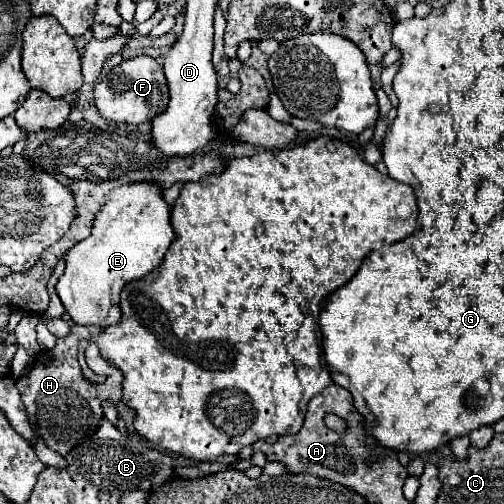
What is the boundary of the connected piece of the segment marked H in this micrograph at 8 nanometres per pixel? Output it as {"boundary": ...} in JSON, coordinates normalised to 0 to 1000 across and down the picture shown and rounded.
{"boundary":[[[147,645],[139,665],[111,677],[107,692],[79,700],[63,720],[63,736],[32,760],[67,855],[87,871],[87,879],[103,895],[119,899],[123,907],[194,851],[206,827],[202,800],[218,796],[230,808],[230,800],[242,788],[242,744],[218,744],[218,756],[202,764],[179,764],[175,756],[163,752],[151,688],[159,673],[194,665],[198,657],[202,649],[194,645],[175,645],[175,649]]]}

